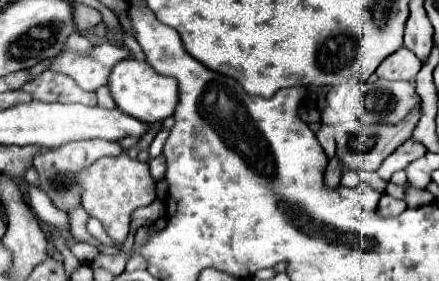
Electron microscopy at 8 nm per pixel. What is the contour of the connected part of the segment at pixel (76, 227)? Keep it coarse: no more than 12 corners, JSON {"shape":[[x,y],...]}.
{"shape":[[82,207],[69,211],[74,237],[98,247],[87,232],[89,215]]}

